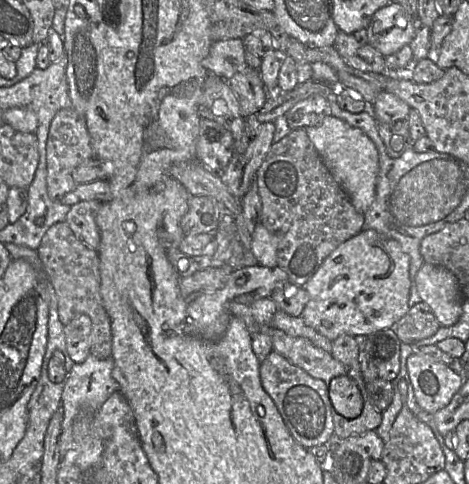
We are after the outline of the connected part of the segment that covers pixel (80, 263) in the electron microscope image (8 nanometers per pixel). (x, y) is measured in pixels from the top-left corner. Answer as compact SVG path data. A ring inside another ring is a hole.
M59 222L47 230L37 249L37 254L42 264L43 274L55 291L61 323L65 326L78 315L88 315L91 319L90 354L99 359L111 357L111 320L100 293L98 252L80 241L66 222Z

